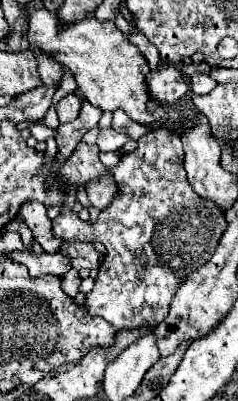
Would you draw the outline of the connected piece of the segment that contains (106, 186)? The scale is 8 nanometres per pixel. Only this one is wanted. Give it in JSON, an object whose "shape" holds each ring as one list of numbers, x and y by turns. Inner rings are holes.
{"shape":[[99,178,99,182,87,182,89,202,99,210,103,210,113,200,115,192,117,192,117,186,113,178]]}

